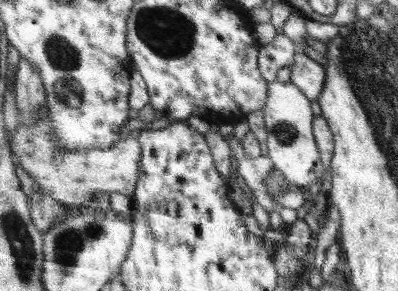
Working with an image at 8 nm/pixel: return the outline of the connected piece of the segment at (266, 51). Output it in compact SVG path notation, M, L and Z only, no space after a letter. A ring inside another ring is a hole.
M281 32L276 34L271 45L263 46L259 54L259 70L268 86L276 80L277 72L281 67L294 64L296 53L293 42Z

